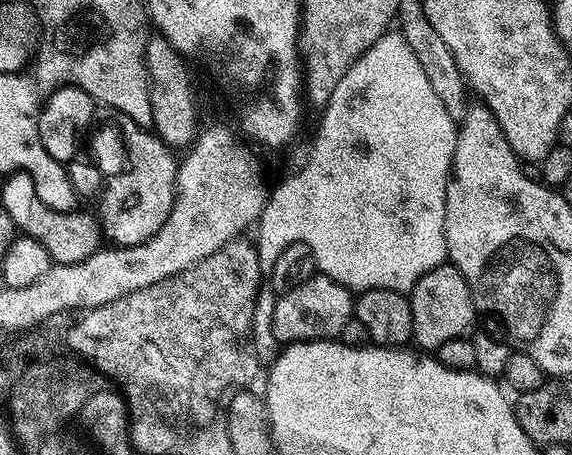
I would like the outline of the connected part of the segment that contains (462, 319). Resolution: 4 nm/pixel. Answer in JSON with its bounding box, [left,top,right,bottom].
[408,263,478,351]

